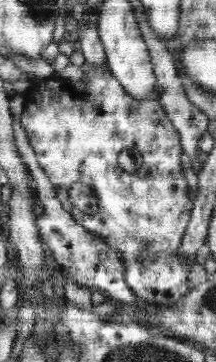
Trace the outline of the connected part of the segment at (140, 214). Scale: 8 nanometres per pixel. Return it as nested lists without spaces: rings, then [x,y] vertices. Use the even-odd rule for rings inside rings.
[[[88,63],[81,65],[84,77],[80,81],[65,80],[53,76],[44,82],[31,80],[31,86],[26,91],[25,108],[21,114],[20,123],[27,131],[30,145],[36,154],[38,165],[51,179],[57,200],[67,211],[88,231],[98,233],[110,248],[124,251],[126,259],[125,283],[133,295],[136,295],[138,308],[149,311],[149,317],[162,311],[163,307],[175,305],[184,295],[188,295],[187,282],[191,269],[188,259],[176,251],[182,247],[183,235],[191,218],[193,201],[188,193],[188,182],[182,168],[181,139],[179,132],[172,127],[166,112],[158,99],[138,100],[124,91],[120,82],[111,74],[109,68],[98,68]],[[124,149],[138,149],[142,155],[142,165],[134,173],[126,173],[118,166],[117,157]],[[73,183],[87,183],[98,200],[96,215],[86,215],[80,211],[68,197],[68,191]]]

